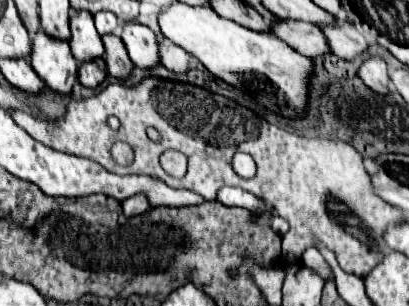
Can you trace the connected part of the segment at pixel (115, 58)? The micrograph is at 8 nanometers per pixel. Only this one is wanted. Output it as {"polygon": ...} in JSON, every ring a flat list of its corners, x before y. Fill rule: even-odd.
{"polygon":[[107,34,103,36,103,44,105,44,105,62,107,62,107,72,113,78,129,78,133,72,133,62,127,56,127,48,123,44,123,40,119,36]]}

